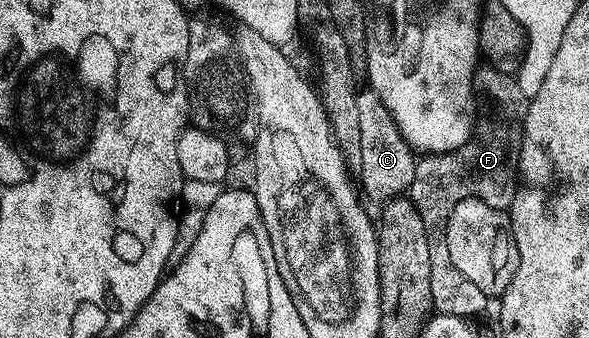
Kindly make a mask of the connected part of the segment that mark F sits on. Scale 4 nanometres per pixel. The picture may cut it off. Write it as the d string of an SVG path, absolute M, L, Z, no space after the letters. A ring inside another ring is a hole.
M487 65L477 66L474 74L472 74L472 89L474 92L474 126L472 136L466 141L466 145L462 145L453 151L445 151L443 153L428 153L423 157L417 158L416 168L414 169L414 181L410 188L410 198L412 204L418 209L418 213L422 217L422 225L426 225L426 233L428 234L428 244L430 245L430 297L432 298L432 311L438 315L453 315L454 317L462 317L471 320L472 315L480 315L487 309L490 303L490 297L486 293L482 293L482 289L478 289L478 285L473 285L467 277L462 277L462 273L458 273L458 269L454 269L454 261L450 261L450 249L446 249L446 225L450 213L454 213L454 205L458 205L458 201L463 199L471 199L477 193L486 193L482 191L508 191L515 192L518 186L518 172L520 170L520 150L522 149L522 141L524 140L524 122L526 121L526 113L528 112L529 96L522 93L522 89L518 89L515 78L512 75L502 73L498 69Z

